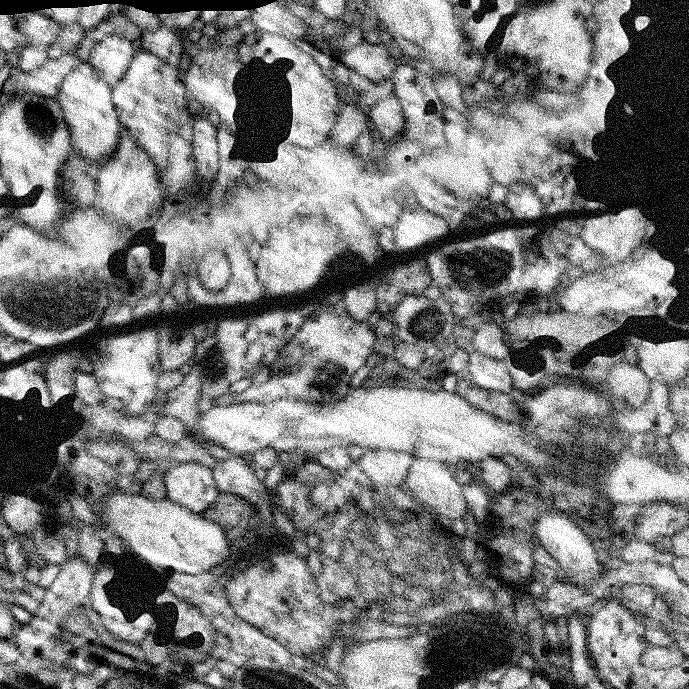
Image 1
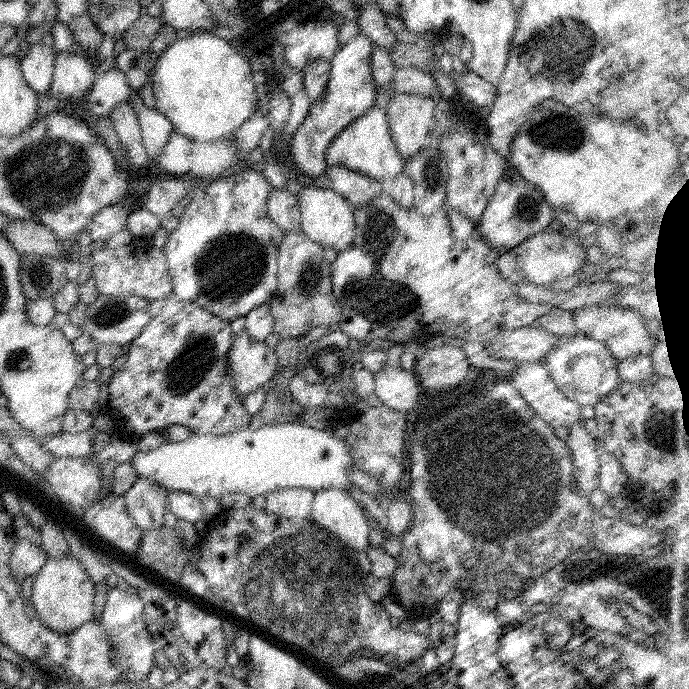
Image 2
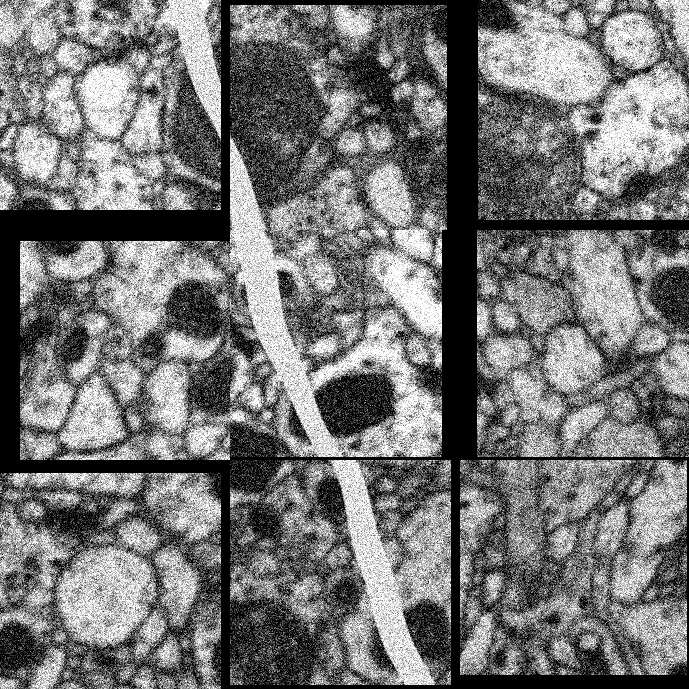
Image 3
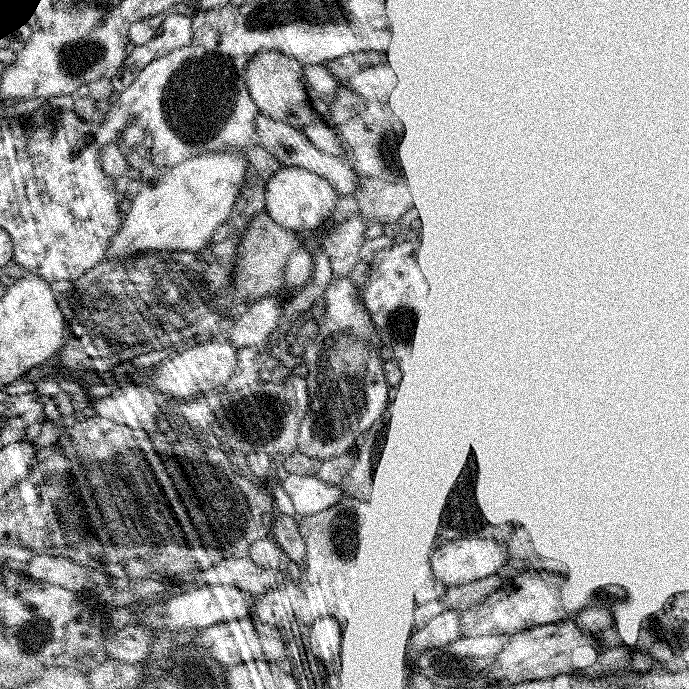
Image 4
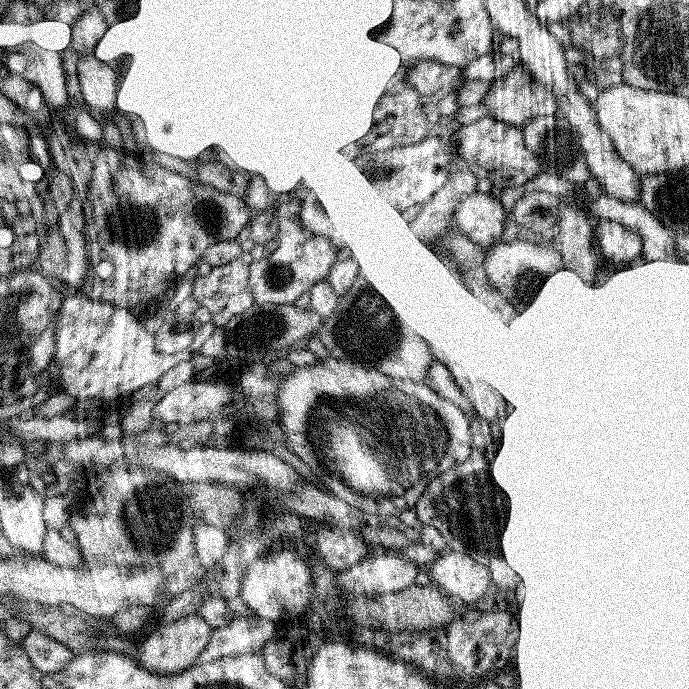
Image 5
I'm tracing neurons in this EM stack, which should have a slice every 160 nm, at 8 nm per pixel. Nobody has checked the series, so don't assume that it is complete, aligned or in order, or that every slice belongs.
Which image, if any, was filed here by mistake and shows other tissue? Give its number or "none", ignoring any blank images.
none

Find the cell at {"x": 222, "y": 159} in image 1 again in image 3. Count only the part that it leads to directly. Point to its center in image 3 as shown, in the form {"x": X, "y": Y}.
{"x": 153, "y": 630}

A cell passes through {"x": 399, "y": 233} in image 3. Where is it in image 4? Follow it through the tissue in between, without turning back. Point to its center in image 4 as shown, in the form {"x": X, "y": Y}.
{"x": 257, "y": 324}

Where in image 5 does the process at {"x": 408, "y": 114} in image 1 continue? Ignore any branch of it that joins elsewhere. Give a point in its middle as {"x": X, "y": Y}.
{"x": 405, "y": 176}

